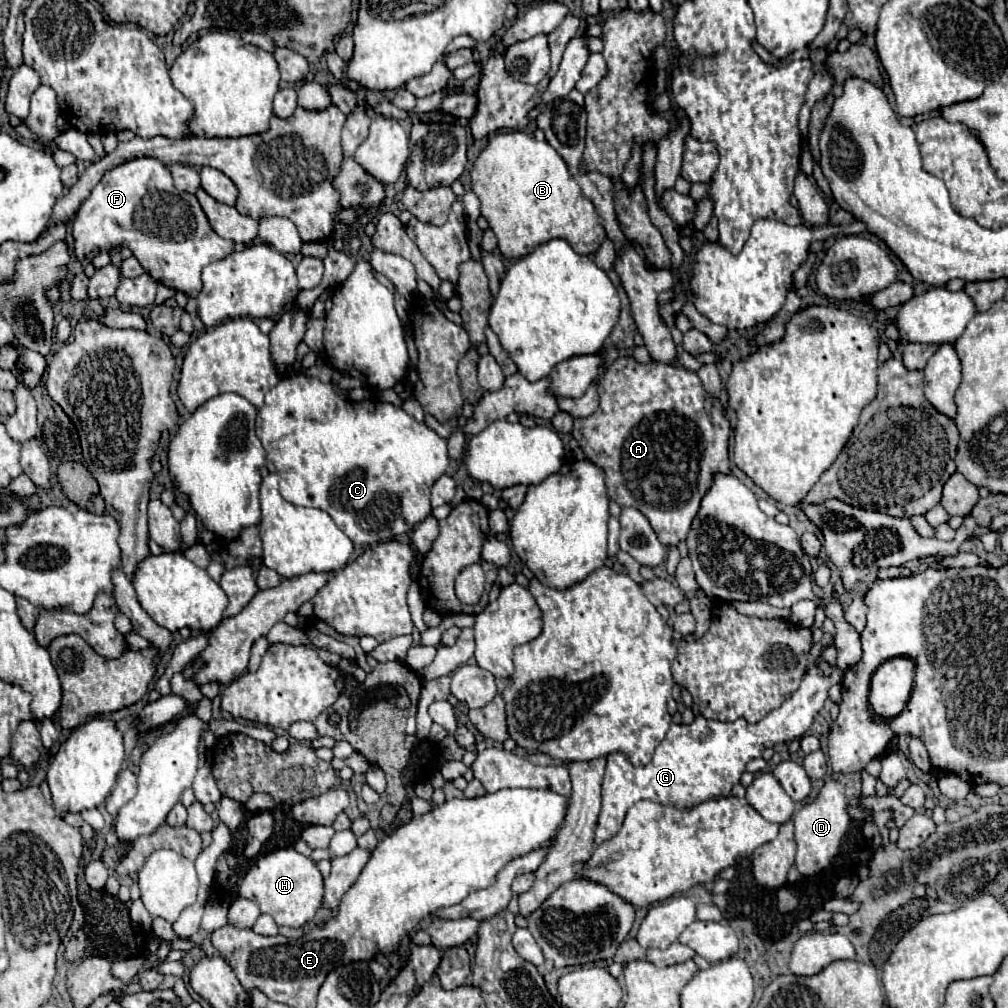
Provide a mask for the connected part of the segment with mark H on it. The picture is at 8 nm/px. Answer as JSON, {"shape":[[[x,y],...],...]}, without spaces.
{"shape":[[[293,848],[278,849],[277,852],[261,856],[251,866],[251,870],[239,882],[239,896],[257,902],[261,912],[269,914],[277,926],[301,928],[311,922],[315,912],[321,908],[323,876],[311,858],[299,854]]]}

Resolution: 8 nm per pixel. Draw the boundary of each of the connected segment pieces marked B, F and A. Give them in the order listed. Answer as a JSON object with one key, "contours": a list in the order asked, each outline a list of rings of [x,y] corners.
{"contours":[[[[501,132],[489,138],[487,148],[479,154],[471,170],[471,188],[481,200],[481,216],[489,222],[499,240],[499,250],[505,258],[521,258],[551,238],[563,238],[575,252],[593,256],[605,240],[605,228],[597,216],[593,202],[583,196],[577,180],[571,176],[563,158],[541,140],[527,136],[525,132]]],[[[135,158],[131,162],[119,164],[113,170],[109,170],[101,178],[101,182],[93,188],[91,196],[77,210],[77,216],[73,222],[73,236],[75,236],[75,256],[77,258],[83,258],[95,248],[129,246],[133,256],[143,264],[147,274],[151,274],[163,286],[181,290],[193,298],[201,292],[201,270],[207,264],[217,262],[233,252],[233,242],[223,240],[211,230],[207,216],[201,210],[197,198],[191,194],[179,192],[173,184],[171,166],[157,158]]],[[[633,358],[615,360],[597,382],[601,396],[599,408],[589,418],[575,420],[573,438],[585,456],[605,472],[609,496],[619,506],[641,510],[651,522],[661,544],[673,546],[687,538],[691,522],[699,512],[699,502],[713,484],[717,472],[729,472],[729,420],[719,400],[705,394],[699,376],[683,366],[639,364]]]]}

